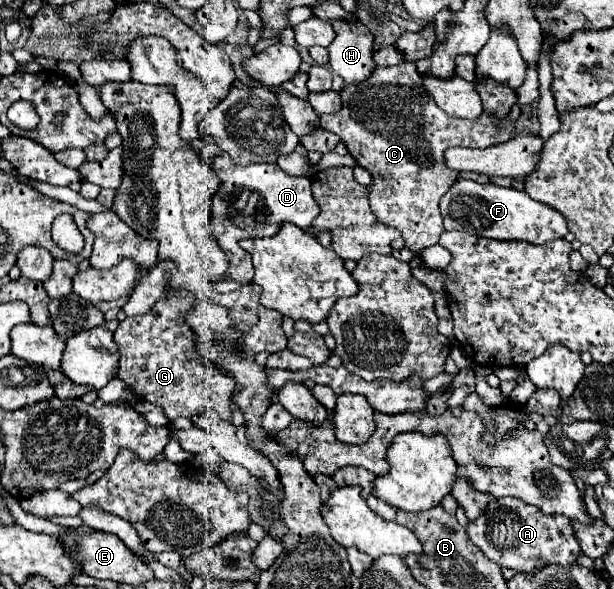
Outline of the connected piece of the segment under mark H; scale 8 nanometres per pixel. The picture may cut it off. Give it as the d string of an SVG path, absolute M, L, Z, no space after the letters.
M330 20L336 38L328 46L330 66L344 78L344 84L366 80L374 72L374 36L360 20Z

